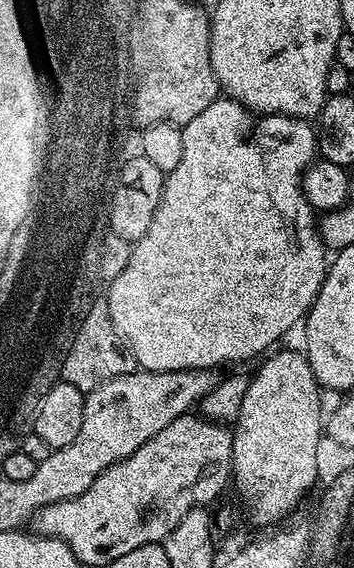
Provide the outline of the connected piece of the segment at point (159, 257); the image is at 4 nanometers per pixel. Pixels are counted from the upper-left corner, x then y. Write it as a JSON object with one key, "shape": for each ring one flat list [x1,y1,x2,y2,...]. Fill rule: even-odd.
{"shape":[[219,96,204,112,183,125,181,134,182,152,174,162,174,171,165,175,162,198,158,202,158,211,154,214,152,224,140,241,133,243,134,251,128,260,128,268,124,268,124,272,120,272,120,276,116,276,108,286,110,311,123,342,132,351,141,369,160,372,214,370,225,362,246,362,257,354,265,355,271,348,277,347,277,342,310,313,310,306,324,284,328,269,328,247,318,232,316,211,302,191,302,172,310,167,319,153,318,135,307,119,293,118,287,114,259,116,233,98]]}

